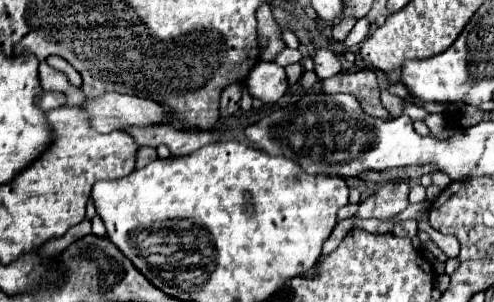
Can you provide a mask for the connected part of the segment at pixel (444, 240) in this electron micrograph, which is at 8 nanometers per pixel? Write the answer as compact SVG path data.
M417 221L419 223L419 231L427 231L429 237L437 243L437 247L447 255L447 257L455 257L459 255L459 241L455 237L447 237L447 235L439 235L429 223L425 221Z

